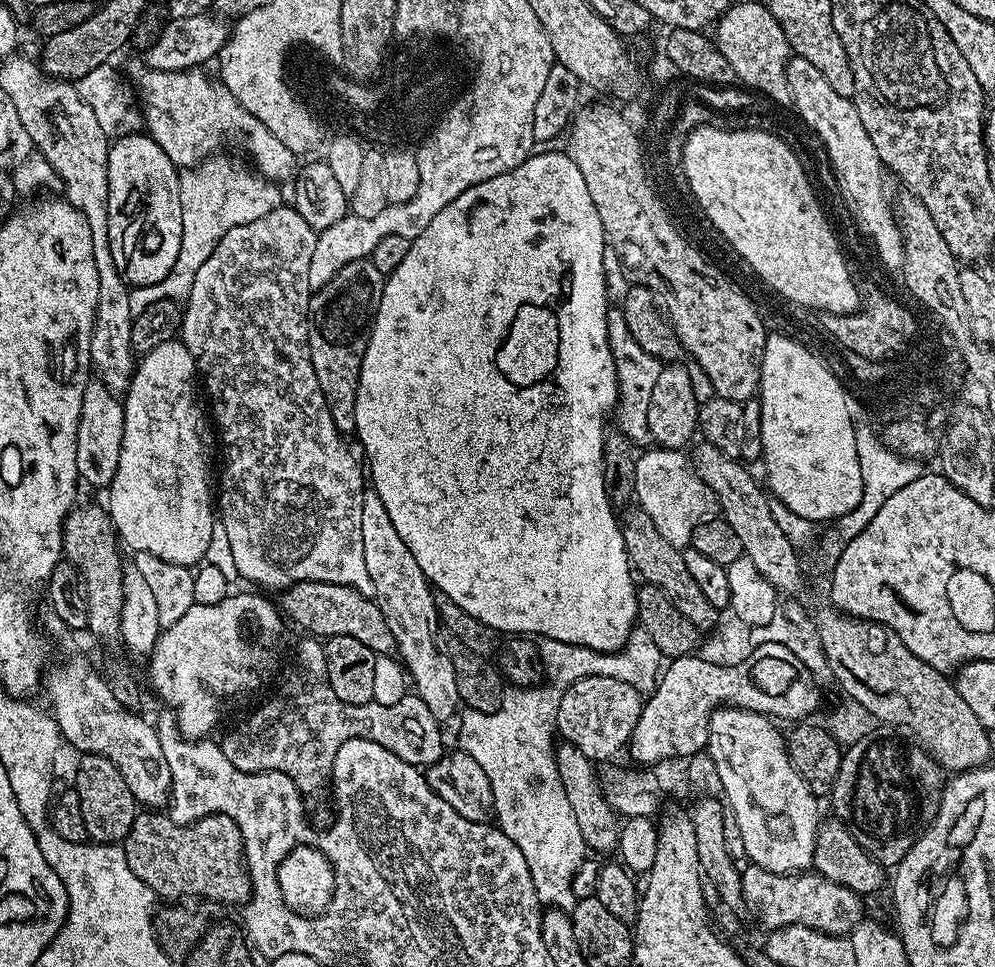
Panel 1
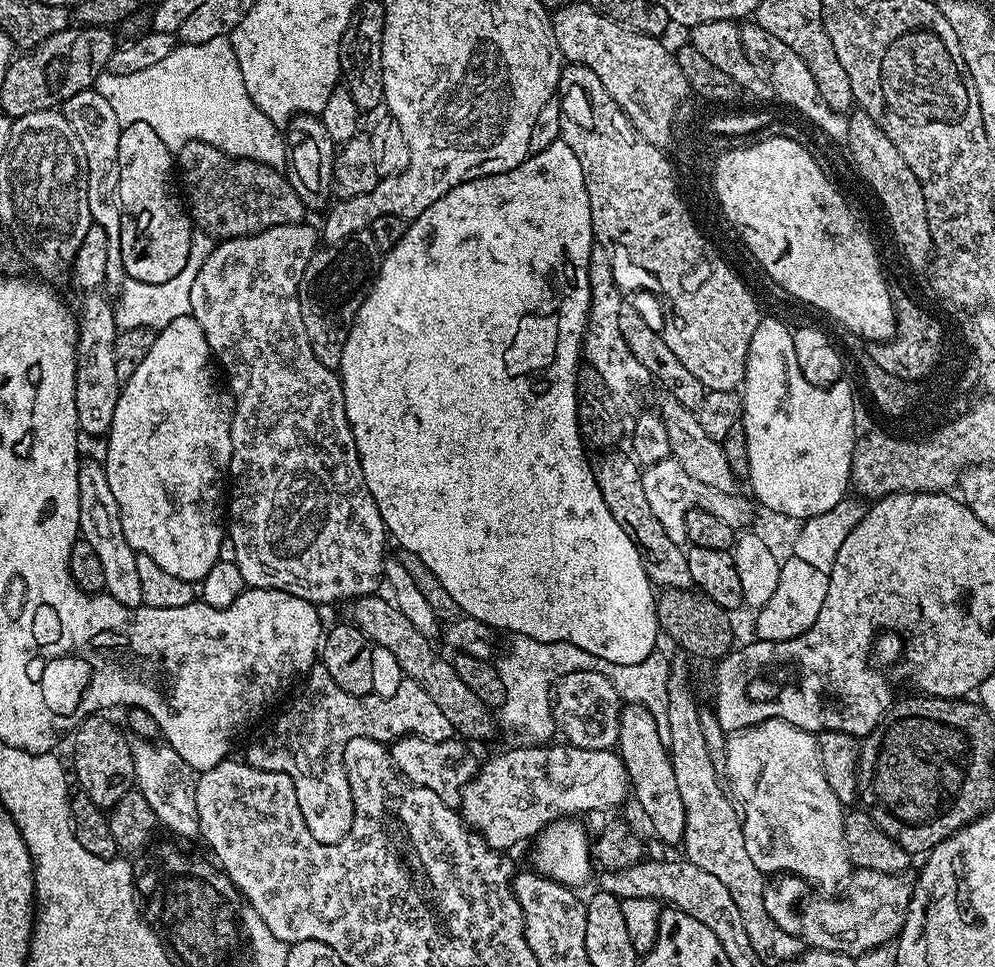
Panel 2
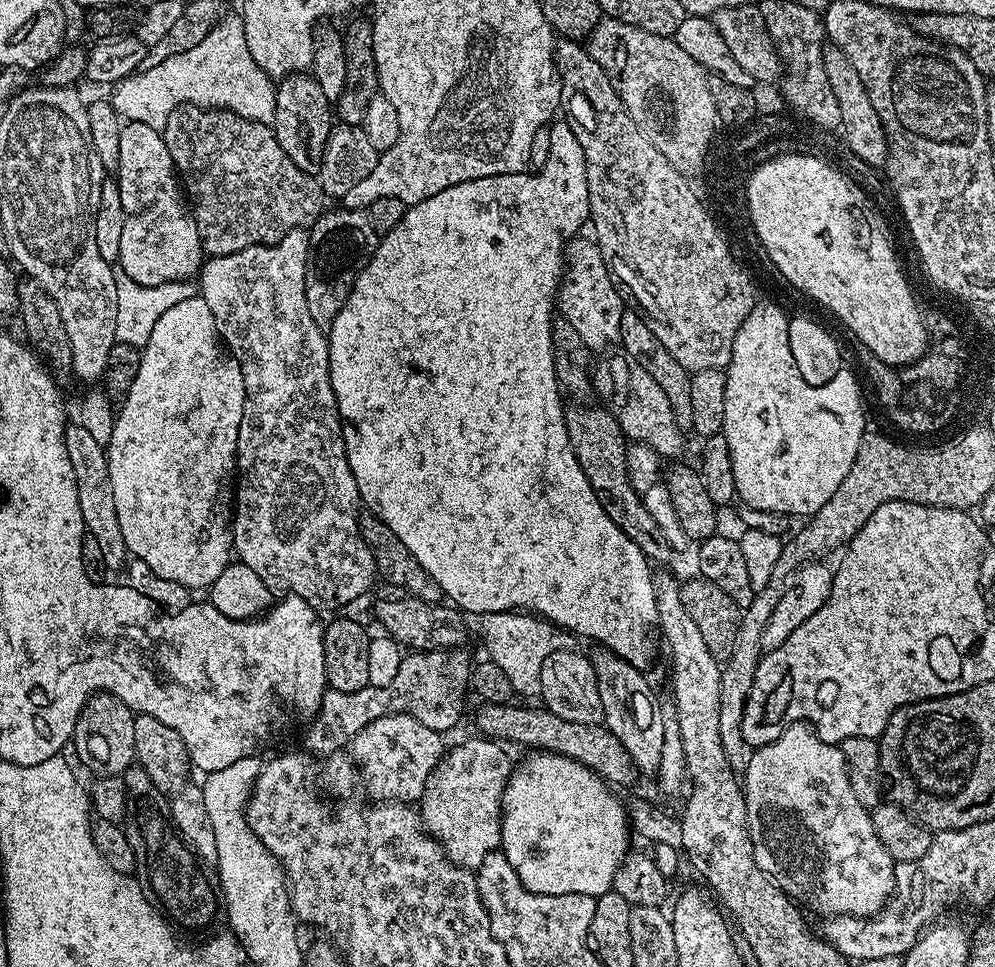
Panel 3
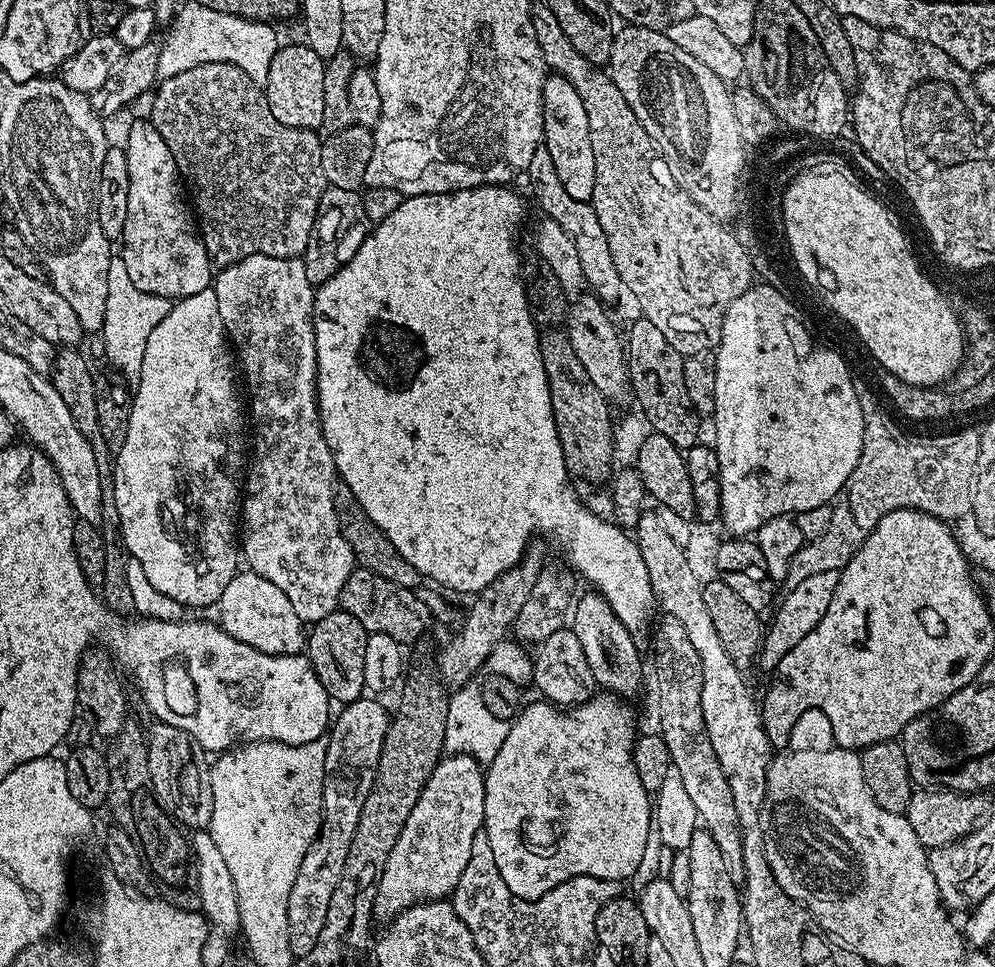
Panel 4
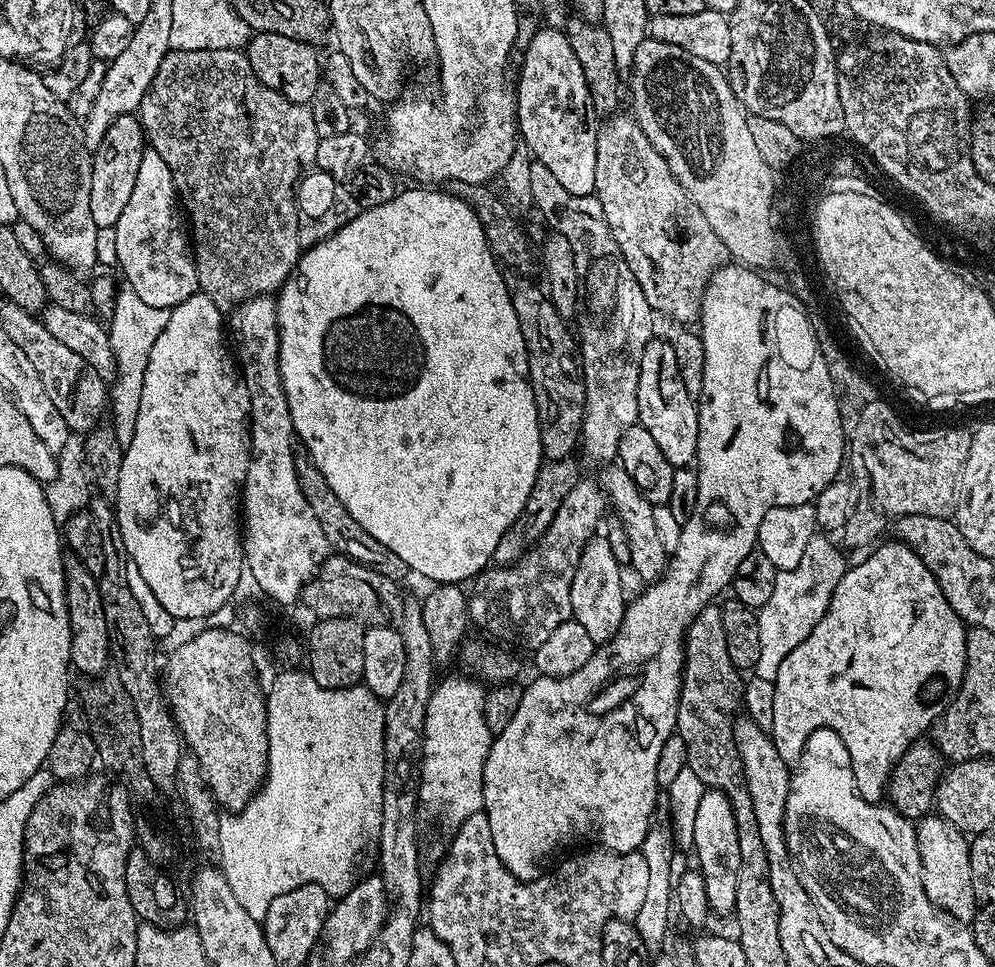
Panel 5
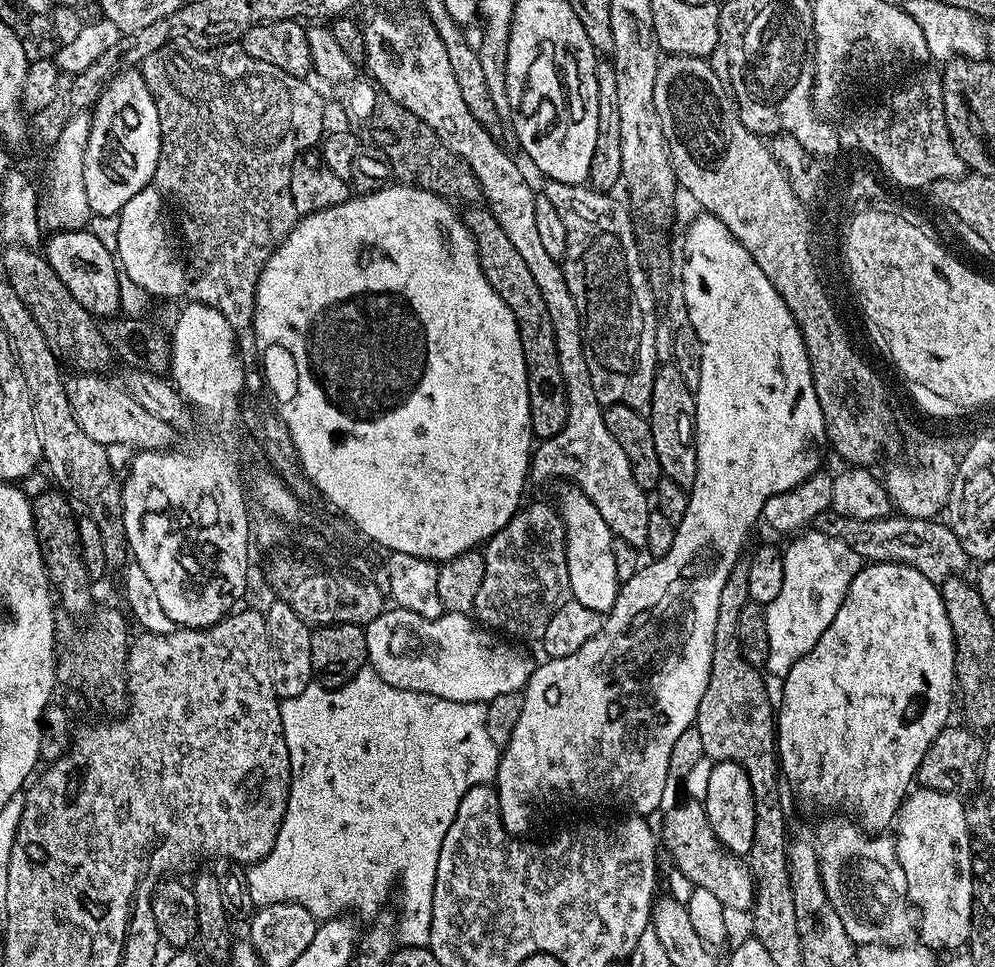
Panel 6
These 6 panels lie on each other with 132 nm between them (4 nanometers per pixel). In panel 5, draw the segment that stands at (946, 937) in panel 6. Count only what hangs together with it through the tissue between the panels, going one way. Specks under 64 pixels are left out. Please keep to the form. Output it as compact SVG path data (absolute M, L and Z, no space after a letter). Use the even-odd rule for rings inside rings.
M929 814L915 825L918 854L922 862L922 882L929 898L937 909L943 910L953 920L968 922L976 914L976 891L972 885L972 853L970 840L951 822L939 814Z

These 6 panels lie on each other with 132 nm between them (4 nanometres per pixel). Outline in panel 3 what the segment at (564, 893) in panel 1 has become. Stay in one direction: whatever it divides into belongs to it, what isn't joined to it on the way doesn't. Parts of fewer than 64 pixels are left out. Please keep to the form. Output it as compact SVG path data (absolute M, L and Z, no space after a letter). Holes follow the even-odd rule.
M523 610L511 612L481 612L480 636L484 639L487 659L494 661L510 678L513 693L524 696L537 695L540 692L542 678L542 662L550 658L550 654L563 652L569 647L569 633L557 628L549 620Z

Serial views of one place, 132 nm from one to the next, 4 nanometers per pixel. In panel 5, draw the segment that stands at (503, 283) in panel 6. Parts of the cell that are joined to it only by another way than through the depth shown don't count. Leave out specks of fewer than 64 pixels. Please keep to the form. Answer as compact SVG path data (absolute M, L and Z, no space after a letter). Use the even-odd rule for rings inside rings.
M515 274L507 277L508 293L510 298L514 302L514 314L518 314L518 326L522 330L522 338L526 342L526 350L528 351L528 378L532 381L532 389L534 390L534 402L536 403L536 409L538 410L538 422L540 423L540 437L542 438L542 450L544 451L545 461L549 460L566 460L573 455L572 451L577 451L578 445L581 443L582 437L580 431L582 430L582 422L584 421L584 407L586 406L586 386L584 385L584 378L582 375L582 365L578 355L578 340L568 327L570 327L569 321L564 320L556 312L556 308L552 305L551 300L548 299L545 289L540 288L535 284L535 279L527 276L517 276Z

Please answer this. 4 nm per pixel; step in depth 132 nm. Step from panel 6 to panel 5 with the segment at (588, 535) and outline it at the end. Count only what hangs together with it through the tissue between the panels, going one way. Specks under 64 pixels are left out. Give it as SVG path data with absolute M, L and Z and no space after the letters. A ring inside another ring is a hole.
M604 534L593 536L582 550L582 558L578 558L578 566L574 570L574 582L570 586L570 602L574 619L582 626L586 626L590 638L598 646L612 640L622 626L626 599L624 600L624 584L620 581L620 572L622 572L622 565L614 558L614 550L610 550L607 537Z

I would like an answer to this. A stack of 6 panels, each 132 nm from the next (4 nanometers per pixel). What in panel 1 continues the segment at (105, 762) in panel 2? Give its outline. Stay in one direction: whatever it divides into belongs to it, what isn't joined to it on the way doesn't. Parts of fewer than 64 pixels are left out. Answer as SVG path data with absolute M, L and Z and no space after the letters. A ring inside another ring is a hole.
M84 754L79 757L80 765L76 768L74 787L78 798L82 798L82 818L86 821L88 840L97 844L120 844L130 834L134 818L138 815L138 805L126 778L110 762L98 754Z

